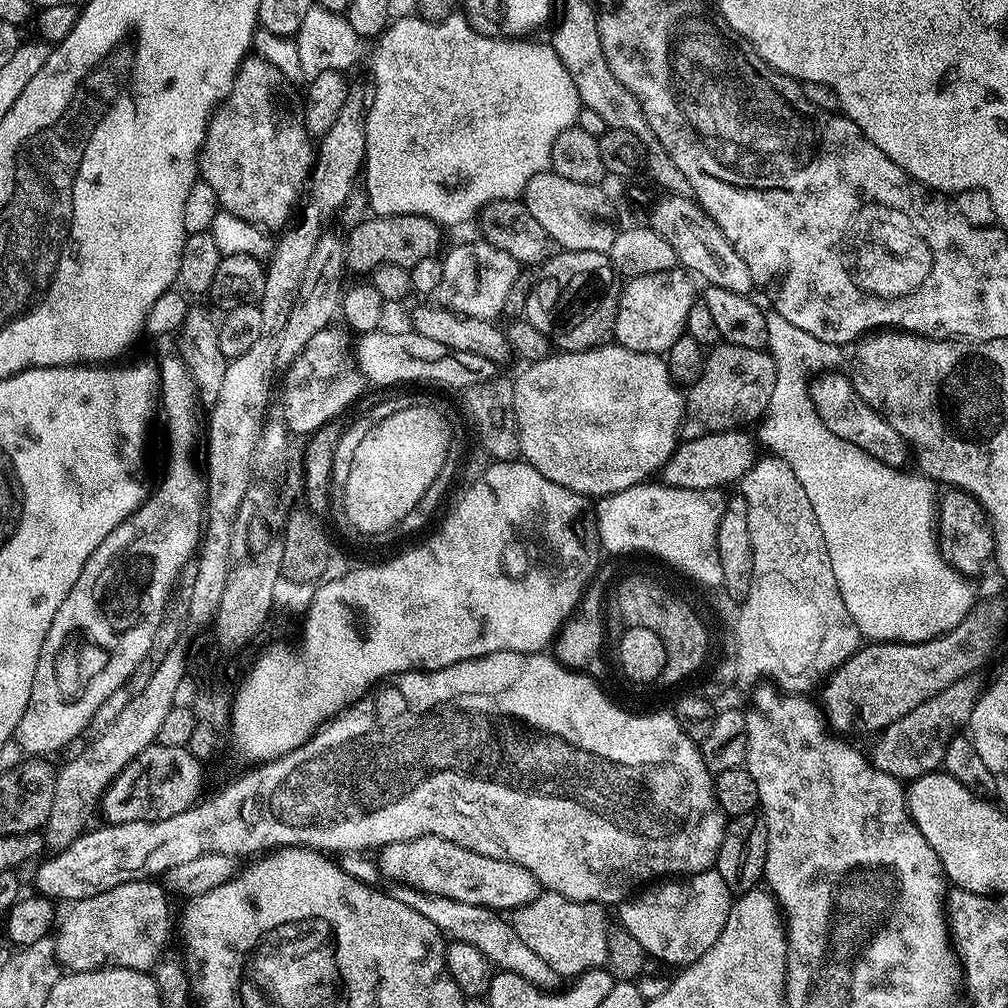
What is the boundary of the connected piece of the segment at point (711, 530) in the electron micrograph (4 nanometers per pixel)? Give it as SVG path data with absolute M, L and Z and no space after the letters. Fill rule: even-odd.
M656 482L635 484L633 488L616 492L612 496L599 497L595 501L594 522L600 527L604 543L608 545L608 548L613 549L653 549L675 561L681 568L687 568L687 572L700 577L700 580L707 581L707 585L716 583L722 574L722 566L718 562L718 554L716 553L716 531L718 530L721 509L719 503L715 504L717 493L715 491L703 492L702 490L671 488L670 485L663 482L652 483Z

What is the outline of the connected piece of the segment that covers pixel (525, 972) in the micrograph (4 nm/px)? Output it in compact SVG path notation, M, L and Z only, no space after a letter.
M405 884L399 885L395 889L394 895L398 902L410 906L410 910L418 910L425 918L430 918L434 926L443 932L449 941L470 942L470 946L475 946L477 950L482 950L482 954L488 959L488 963L497 969L505 972L513 972L522 978L526 978L530 983L536 984L542 989L552 990L557 987L558 977L522 938L512 928L507 919L504 920L499 911L482 906L470 906L470 902L454 902L454 898L442 898L441 896L431 896L417 888L411 888Z

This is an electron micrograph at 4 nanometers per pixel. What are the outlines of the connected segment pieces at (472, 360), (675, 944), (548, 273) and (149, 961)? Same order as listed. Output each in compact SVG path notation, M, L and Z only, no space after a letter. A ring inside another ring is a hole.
M413 330L406 332L366 332L358 340L358 363L365 379L372 385L388 388L391 384L408 384L411 380L429 380L432 384L449 384L467 390L475 384L497 379L498 364L470 351L454 350Z
M715 870L707 872L694 873L687 878L672 878L667 882L656 882L651 886L645 887L639 894L633 895L631 898L624 900L619 905L620 920L623 931L630 933L634 938L638 938L638 942L642 942L645 953L649 957L652 956L656 960L661 960L664 964L680 964L676 966L687 966L693 964L698 958L702 958L702 954L706 954L706 950L710 950L710 946L714 946L714 942L718 942L718 934L722 934L722 926L726 926L726 918L730 918L730 910L732 909L732 902L734 893L726 886L726 882L722 882L722 874L718 874Z
M565 252L549 255L538 272L536 285L530 290L524 304L524 316L546 338L558 346L560 352L585 352L588 348L601 347L613 339L616 307L620 301L620 288L614 266L606 252Z
M151 879L135 880L134 882L126 882L122 886L114 886L110 890L106 890L102 894L94 894L85 900L77 900L71 905L72 908L59 921L58 927L54 932L56 941L56 958L68 972L92 972L95 968L133 968L139 972L148 972L156 967L156 962L163 955L168 943L168 896L169 893L163 887L159 888L159 883L153 882Z

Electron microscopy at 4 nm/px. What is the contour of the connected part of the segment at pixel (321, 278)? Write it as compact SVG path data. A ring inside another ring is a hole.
M331 234L320 237L318 246L314 246L314 254L310 254L310 266L306 266L306 274L302 274L302 286L298 286L298 298L294 302L294 310L290 310L290 319L282 326L282 334L278 338L277 369L287 370L289 366L306 350L310 338L318 334L318 330L329 327L332 319L337 319L340 310L340 299L344 297L346 281L346 244Z

